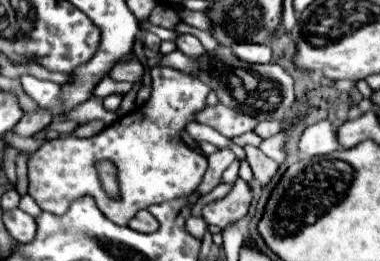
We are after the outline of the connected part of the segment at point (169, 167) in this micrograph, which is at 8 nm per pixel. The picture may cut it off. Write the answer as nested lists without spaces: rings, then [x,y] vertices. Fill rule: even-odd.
[[[154,67],[150,75],[152,95],[144,107],[136,107],[132,113],[120,117],[114,125],[108,125],[102,133],[90,139],[56,137],[46,141],[32,155],[28,161],[28,193],[42,211],[64,215],[72,201],[90,195],[112,223],[124,227],[136,211],[184,197],[184,193],[192,193],[200,185],[208,163],[202,155],[188,149],[178,133],[188,121],[194,121],[196,111],[206,107],[204,103],[210,89],[202,81],[196,81],[196,77],[188,77],[176,69]],[[102,159],[110,159],[118,165],[118,181],[122,191],[120,201],[108,199],[100,185],[96,161]]]

